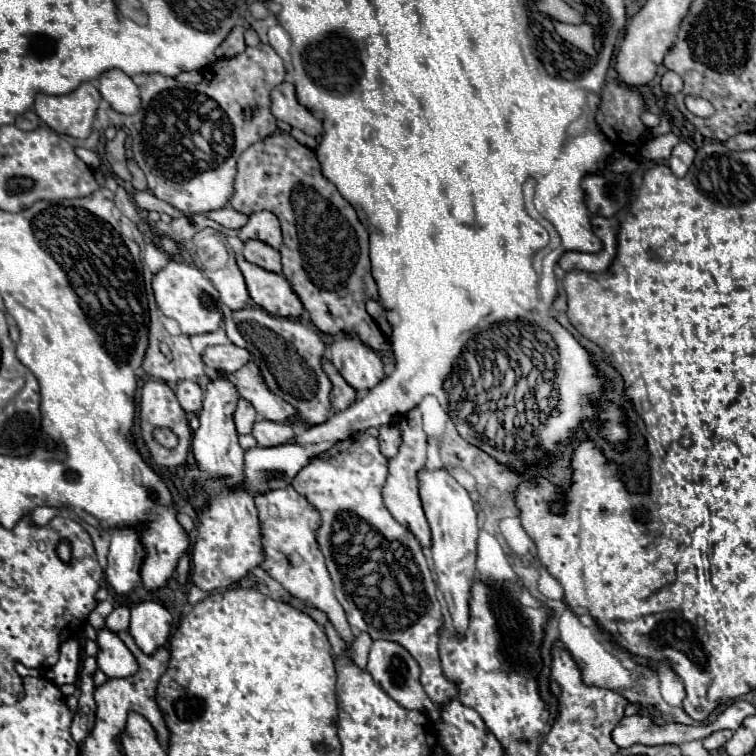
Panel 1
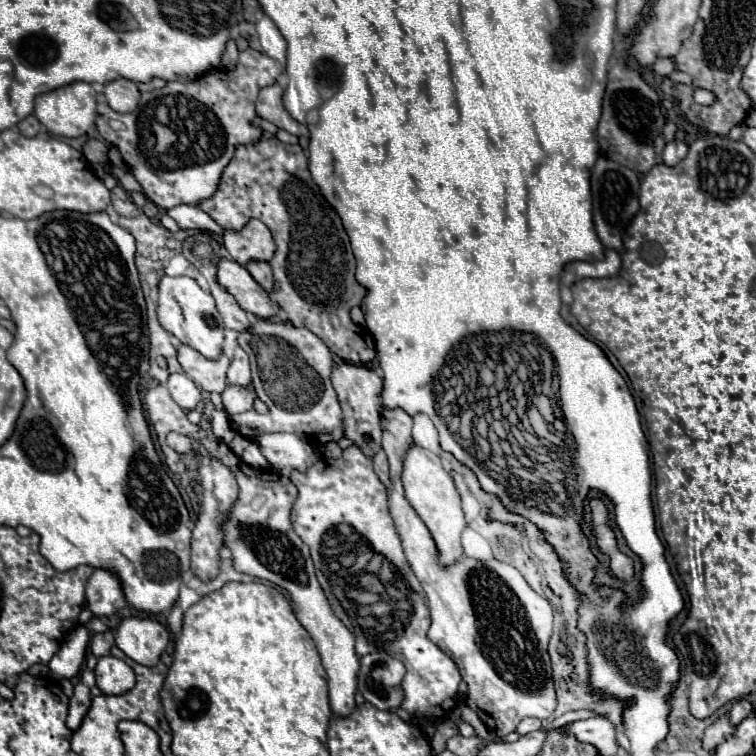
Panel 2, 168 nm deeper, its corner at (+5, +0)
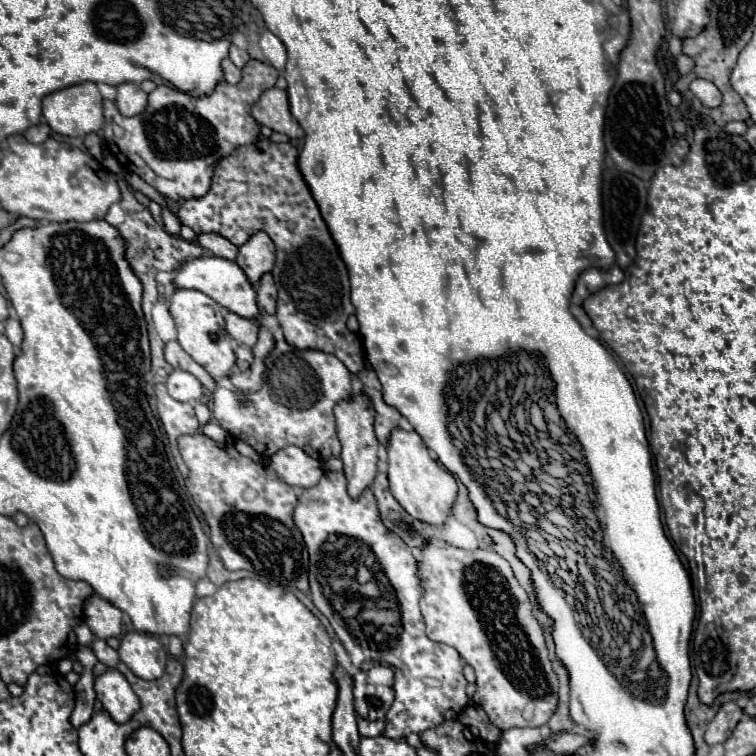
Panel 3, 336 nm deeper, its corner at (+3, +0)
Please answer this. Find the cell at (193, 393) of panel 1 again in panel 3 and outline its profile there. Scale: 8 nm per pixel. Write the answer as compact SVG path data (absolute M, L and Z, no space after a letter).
M174 369L168 375L166 387L168 387L168 393L174 399L178 399L178 401L194 403L194 401L198 401L202 397L202 385L200 385L200 381L196 377L192 377L192 373L182 371L182 369Z

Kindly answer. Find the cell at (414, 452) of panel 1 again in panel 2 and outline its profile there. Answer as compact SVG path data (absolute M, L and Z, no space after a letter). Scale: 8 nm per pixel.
M382 409L382 431L384 431L382 447L390 461L390 479L392 479L388 489L390 517L402 539L406 559L426 591L430 617L432 617L428 639L454 659L462 679L468 683L468 707L474 709L478 717L486 723L486 727L498 737L512 733L518 727L518 723L526 717L550 719L556 709L556 695L554 695L554 683L552 683L550 655L548 655L548 639L552 635L550 603L544 597L540 597L534 589L530 589L530 585L524 581L518 569L514 569L508 563L502 563L496 559L476 561L470 557L462 557L458 563L450 567L438 565L438 559L436 559L438 551L436 551L434 539L428 527L422 523L422 519L414 513L412 505L406 501L402 481L400 481L406 449L410 449L412 445L412 417L404 409L392 409L392 411Z

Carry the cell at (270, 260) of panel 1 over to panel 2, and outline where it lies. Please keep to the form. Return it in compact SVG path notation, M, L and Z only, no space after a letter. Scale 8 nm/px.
M250 261L250 265L246 265L246 269L266 291L272 291L274 275L272 275L272 267L268 261Z

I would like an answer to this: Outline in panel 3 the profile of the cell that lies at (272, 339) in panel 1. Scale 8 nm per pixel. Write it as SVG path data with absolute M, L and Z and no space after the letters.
M278 339L274 351L266 357L262 389L256 393L240 393L218 387L214 391L212 415L232 437L242 439L262 457L272 457L272 453L296 445L310 457L326 461L328 457L340 455L334 405L350 397L350 371L338 357L322 351L300 351L284 339Z

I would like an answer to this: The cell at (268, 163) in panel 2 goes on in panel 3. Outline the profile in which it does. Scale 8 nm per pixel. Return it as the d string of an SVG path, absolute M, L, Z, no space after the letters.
M260 137L256 143L238 147L232 155L220 159L214 169L210 191L202 197L186 199L176 217L182 225L196 233L218 233L226 237L236 247L244 245L254 233L264 231L276 245L276 265L272 277L278 287L278 309L276 317L284 331L284 339L296 349L320 349L324 353L336 355L350 373L358 373L364 367L362 341L356 333L346 329L348 315L354 313L350 303L350 283L344 261L338 255L336 243L320 217L320 211L298 171L298 151L290 143L282 143L282 153L276 143Z

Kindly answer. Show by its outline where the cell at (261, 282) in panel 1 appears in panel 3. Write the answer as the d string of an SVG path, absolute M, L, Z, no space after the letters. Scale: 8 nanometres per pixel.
M220 257L188 259L188 261L180 263L172 283L174 283L174 289L196 289L196 291L202 291L208 297L212 297L216 303L226 307L230 313L236 313L240 317L254 319L260 313L258 305L256 305L256 291L250 285L250 281L246 279L246 275L242 273L242 269L234 261L220 259Z

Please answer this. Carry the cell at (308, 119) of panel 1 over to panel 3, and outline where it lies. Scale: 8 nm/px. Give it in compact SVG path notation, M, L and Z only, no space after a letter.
M272 87L264 91L256 105L252 105L252 117L260 123L270 127L272 131L284 133L290 139L302 139L304 129L298 125L298 121L290 113L288 95L284 89Z

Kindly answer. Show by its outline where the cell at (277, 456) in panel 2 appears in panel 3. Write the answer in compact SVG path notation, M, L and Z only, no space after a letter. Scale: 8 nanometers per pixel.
M286 447L272 455L270 467L278 473L284 483L300 489L310 489L318 485L320 477L324 475L322 463L312 459L298 447Z

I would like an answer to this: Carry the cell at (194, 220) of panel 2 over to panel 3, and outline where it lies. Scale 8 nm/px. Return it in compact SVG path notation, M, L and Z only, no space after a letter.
M202 233L198 235L200 237L200 245L208 251L212 251L216 257L222 257L222 259L230 259L234 261L236 259L236 253L238 253L238 247L232 245L228 239L216 235L216 233Z

